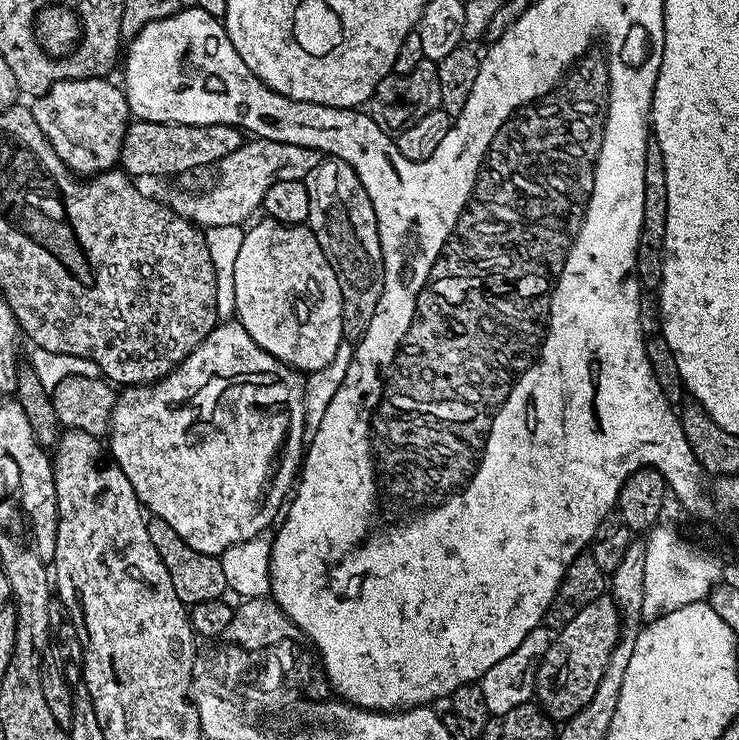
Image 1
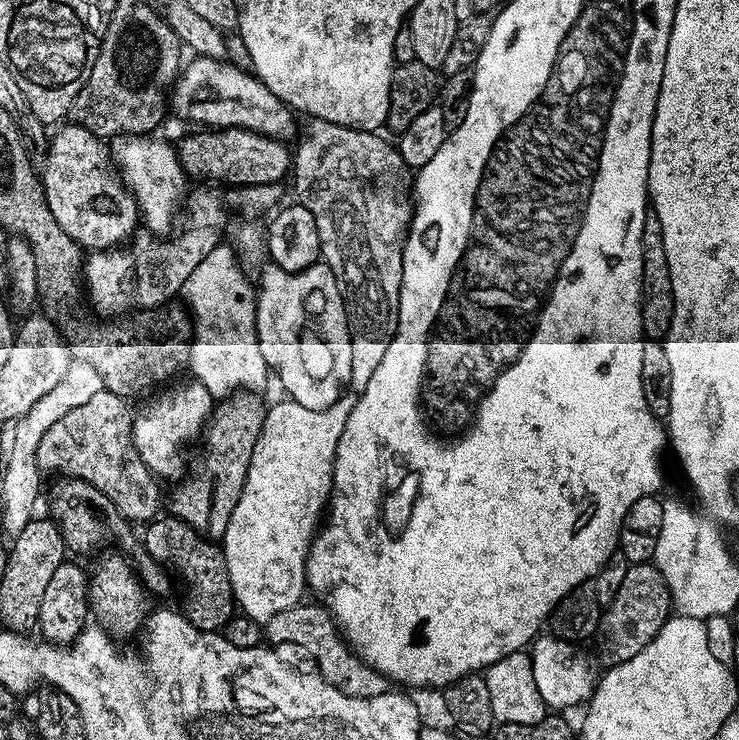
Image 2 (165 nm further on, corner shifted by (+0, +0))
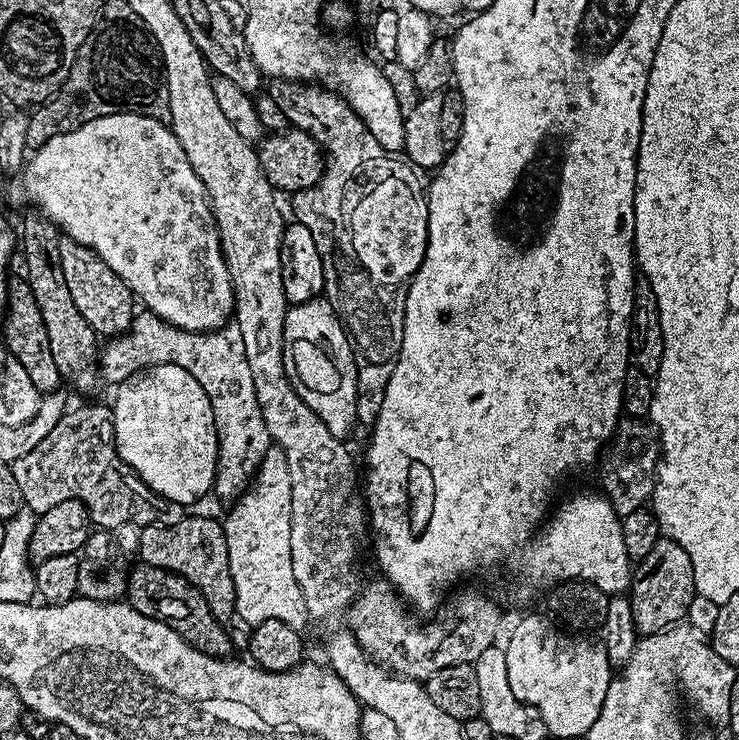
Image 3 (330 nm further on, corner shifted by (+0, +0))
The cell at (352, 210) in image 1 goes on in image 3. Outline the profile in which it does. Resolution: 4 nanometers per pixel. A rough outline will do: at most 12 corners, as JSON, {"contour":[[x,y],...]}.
{"contour":[[335,91],[266,92],[326,163],[291,193],[376,423],[428,245],[417,169]]}

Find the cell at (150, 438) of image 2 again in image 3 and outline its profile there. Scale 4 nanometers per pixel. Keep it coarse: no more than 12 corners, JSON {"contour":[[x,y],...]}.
{"contour":[[182,366],[115,389],[116,449],[166,500],[213,491],[214,410]]}

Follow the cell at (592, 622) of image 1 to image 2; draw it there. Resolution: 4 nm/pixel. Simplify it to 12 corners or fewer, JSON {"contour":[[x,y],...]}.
{"contour":[[655,563],[629,564],[598,620],[604,666],[630,662],[673,612]]}

